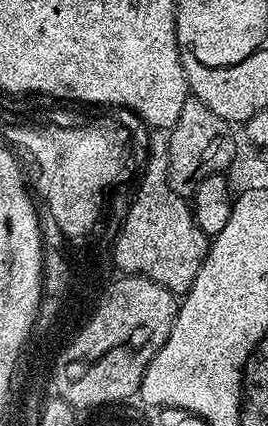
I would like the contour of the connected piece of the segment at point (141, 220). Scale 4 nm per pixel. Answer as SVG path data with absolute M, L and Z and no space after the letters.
M151 129L150 155L146 158L146 167L142 170L142 179L138 182L138 191L126 210L126 219L118 230L118 239L112 242L112 262L122 269L126 276L151 278L156 284L168 288L175 296L185 295L192 288L196 276L206 259L208 236L199 228L194 219L191 203L177 194L169 182L169 133Z

